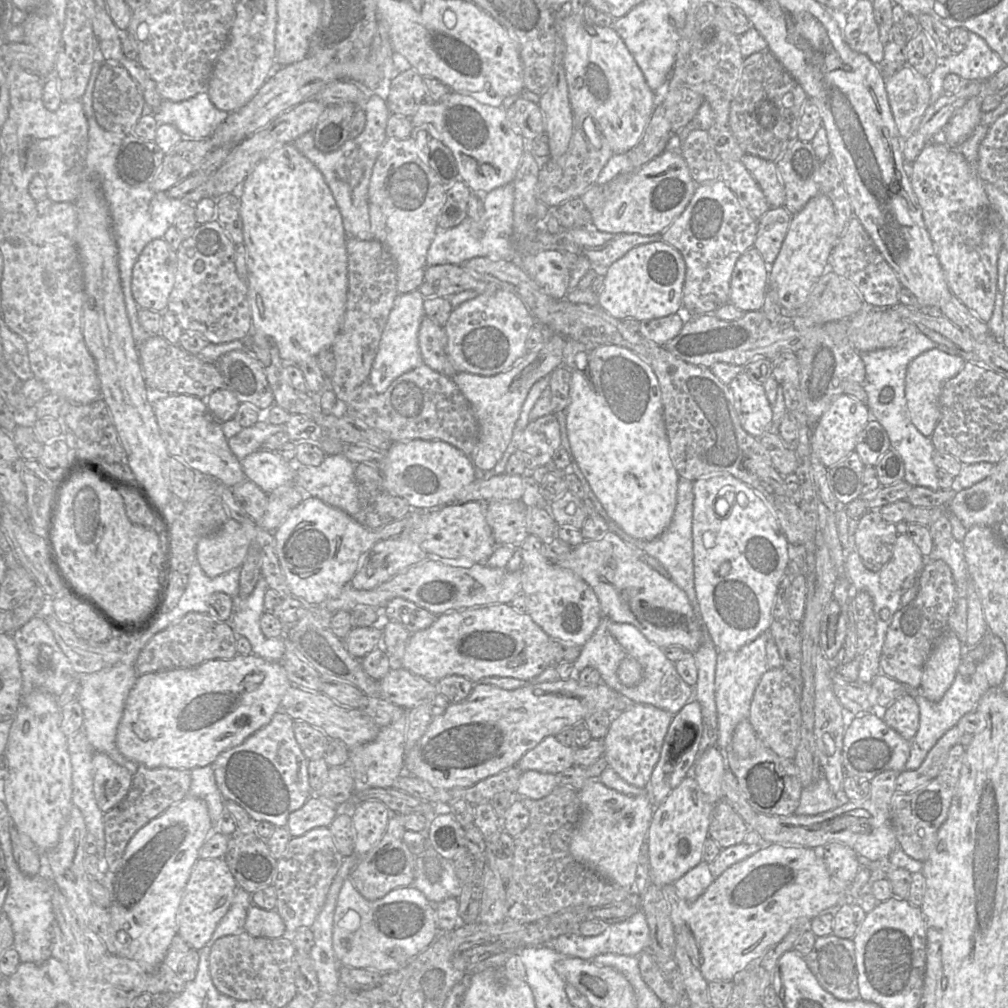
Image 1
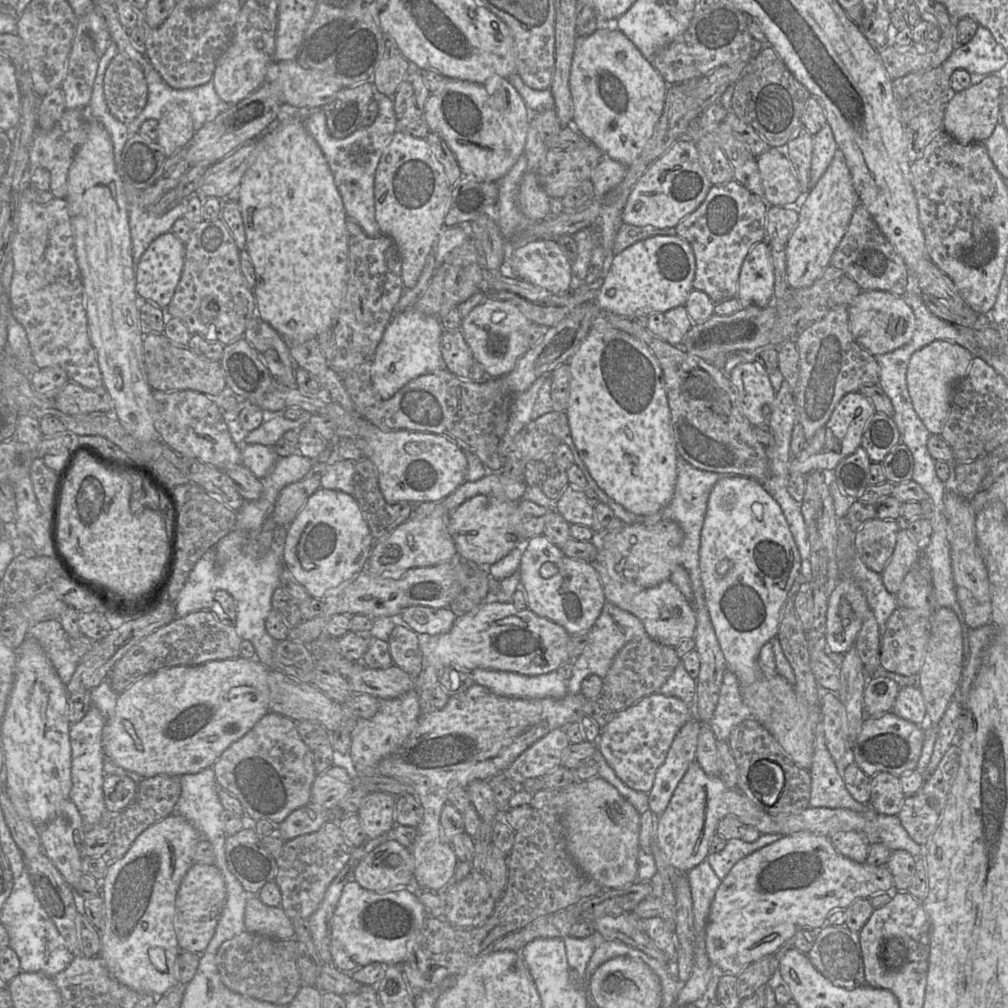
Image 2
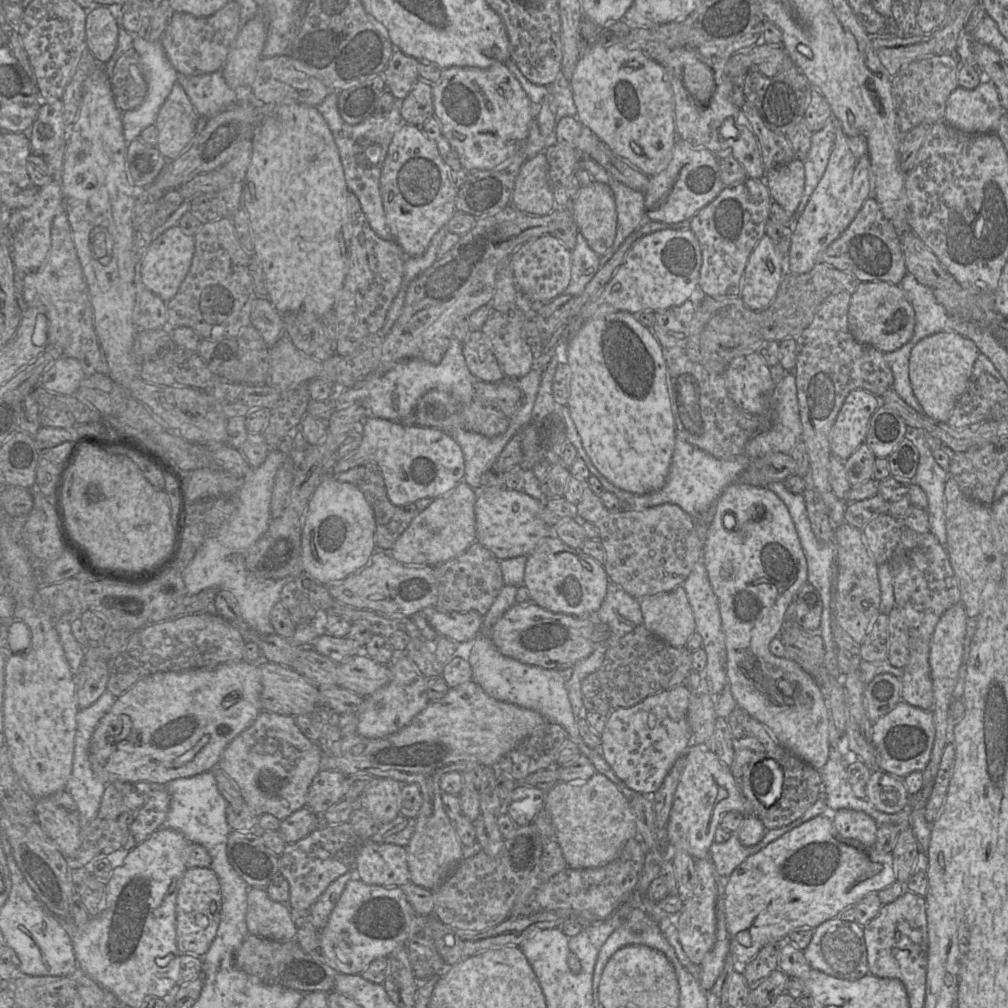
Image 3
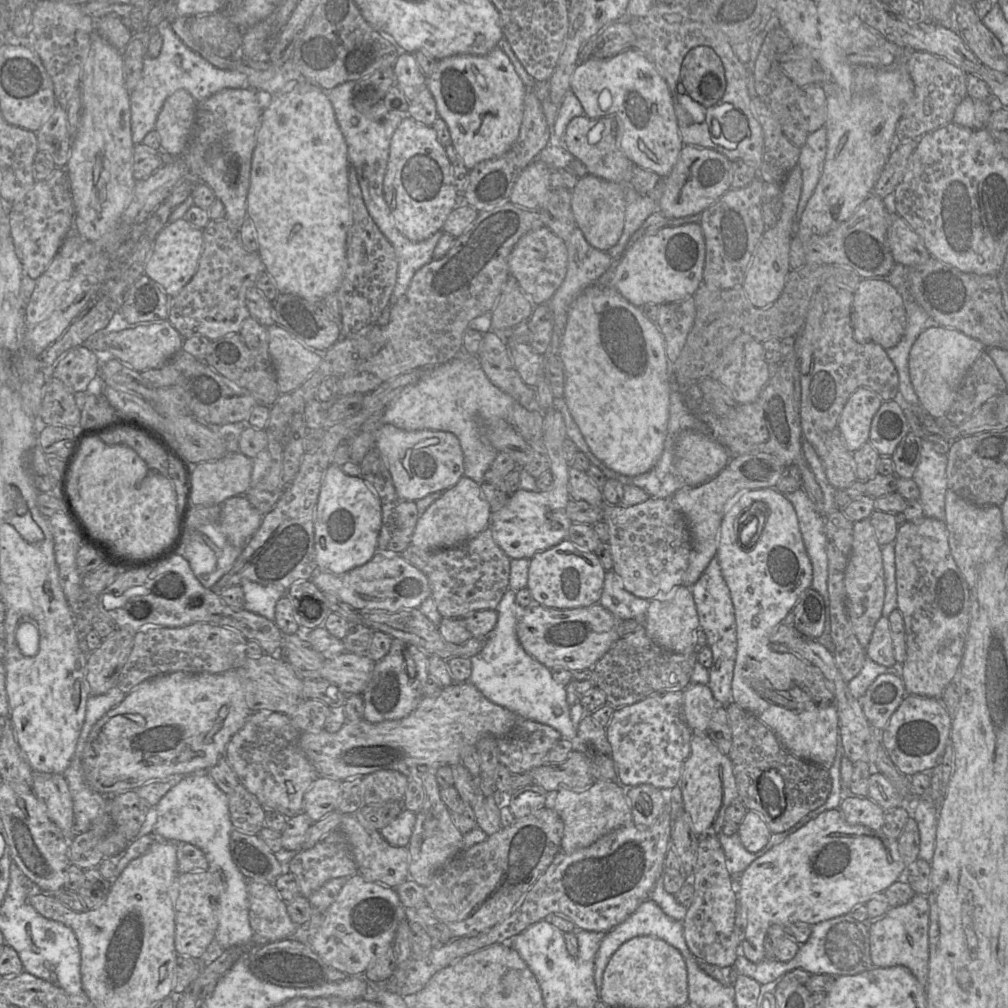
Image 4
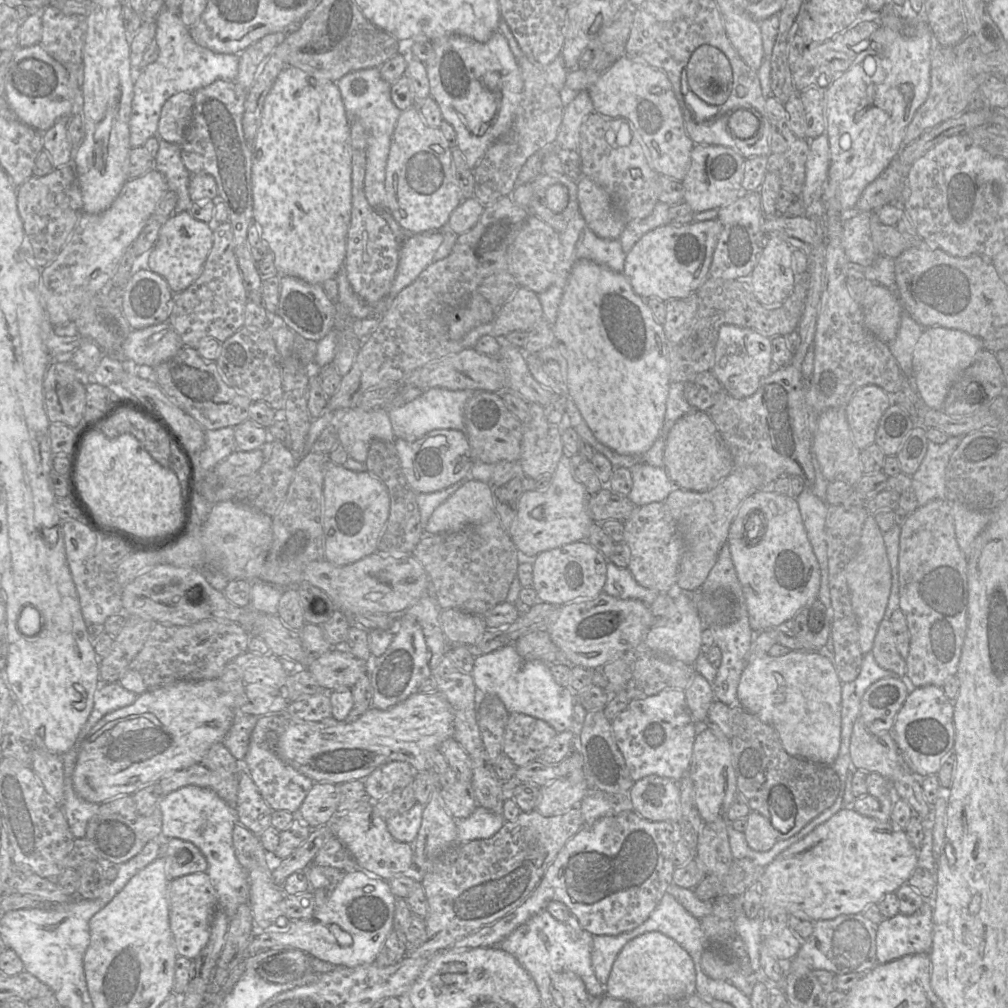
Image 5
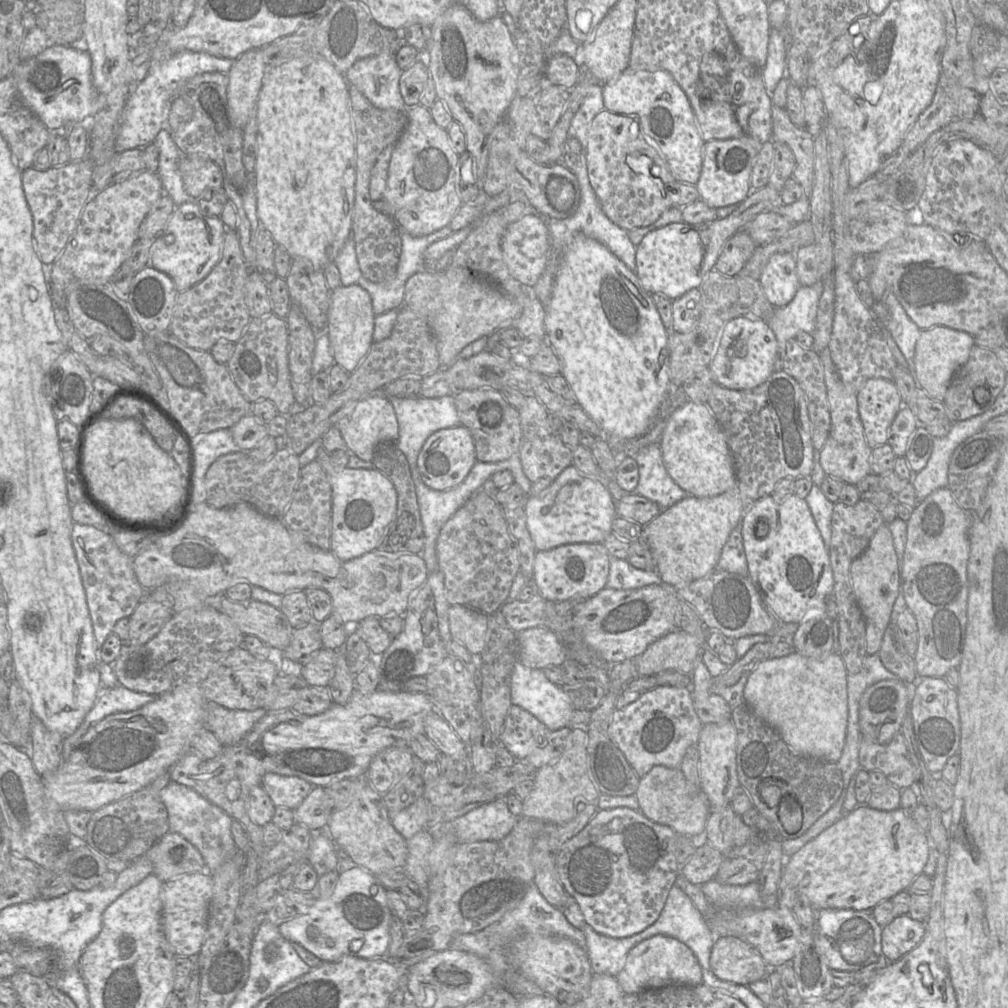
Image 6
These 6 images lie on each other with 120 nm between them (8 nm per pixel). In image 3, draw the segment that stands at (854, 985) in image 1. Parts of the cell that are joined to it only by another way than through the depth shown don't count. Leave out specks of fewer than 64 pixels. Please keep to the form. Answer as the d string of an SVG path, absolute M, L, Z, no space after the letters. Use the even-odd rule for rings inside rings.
M835 917L820 924L814 929L812 940L803 952L812 968L835 978L857 980L869 974L864 927L854 921Z

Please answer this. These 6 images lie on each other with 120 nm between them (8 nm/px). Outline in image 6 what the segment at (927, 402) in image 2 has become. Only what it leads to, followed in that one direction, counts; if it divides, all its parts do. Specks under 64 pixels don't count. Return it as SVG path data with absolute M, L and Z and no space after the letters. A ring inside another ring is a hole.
M945 326L921 330L914 357L917 385L934 400L943 402L951 380L957 370L967 362L974 345L974 336L965 331Z

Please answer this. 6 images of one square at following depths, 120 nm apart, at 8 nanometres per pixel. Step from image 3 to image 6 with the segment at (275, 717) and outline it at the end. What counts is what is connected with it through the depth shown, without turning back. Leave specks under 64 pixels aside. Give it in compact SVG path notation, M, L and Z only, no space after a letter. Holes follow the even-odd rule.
M271 772L263 776L261 786L275 807L283 807L293 811L298 808L314 787L302 778Z

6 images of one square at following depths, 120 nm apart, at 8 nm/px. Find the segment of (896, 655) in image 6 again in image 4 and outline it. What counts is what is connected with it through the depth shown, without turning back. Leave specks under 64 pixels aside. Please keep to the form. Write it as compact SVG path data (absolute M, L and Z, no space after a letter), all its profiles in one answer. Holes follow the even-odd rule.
M882 615L877 621L865 653L867 657L880 665L895 666L896 660L888 617Z

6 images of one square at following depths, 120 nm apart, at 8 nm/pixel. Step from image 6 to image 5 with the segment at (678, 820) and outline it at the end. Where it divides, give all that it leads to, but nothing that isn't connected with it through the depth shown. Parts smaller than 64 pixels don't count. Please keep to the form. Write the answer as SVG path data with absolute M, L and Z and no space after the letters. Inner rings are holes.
M651 774L635 781L627 793L632 808L649 821L676 823L680 816L679 783Z

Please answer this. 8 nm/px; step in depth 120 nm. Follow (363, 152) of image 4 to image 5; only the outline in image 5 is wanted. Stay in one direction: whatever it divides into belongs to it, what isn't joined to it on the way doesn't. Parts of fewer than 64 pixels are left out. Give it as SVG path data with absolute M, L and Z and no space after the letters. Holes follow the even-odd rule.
M377 67L350 72L335 83L340 90L349 124L353 120L360 120L368 133L364 180L365 196L374 211L388 223L398 239L400 247L401 231L396 226L399 224L395 218L388 215L385 191L386 166L391 140L398 118L402 113L391 99L392 84L381 77L380 70Z

